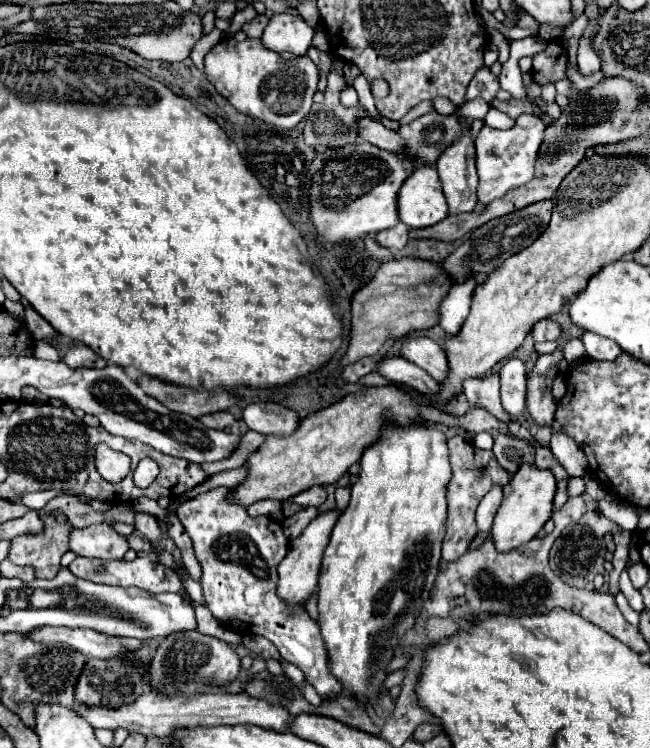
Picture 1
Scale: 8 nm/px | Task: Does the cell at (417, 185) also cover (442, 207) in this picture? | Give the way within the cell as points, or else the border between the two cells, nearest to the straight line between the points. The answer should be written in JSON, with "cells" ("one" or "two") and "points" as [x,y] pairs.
{"cells":"one","points":[[432,194]]}

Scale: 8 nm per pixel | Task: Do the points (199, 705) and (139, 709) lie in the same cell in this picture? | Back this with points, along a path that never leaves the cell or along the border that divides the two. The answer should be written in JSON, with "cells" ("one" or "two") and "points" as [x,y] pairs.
{"cells":"one","points":[[169,711]]}

